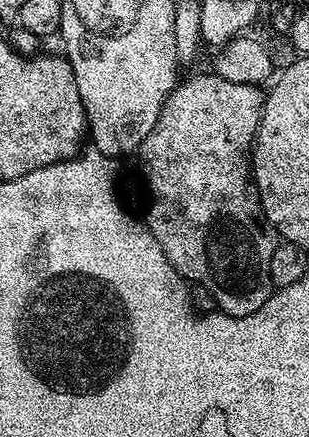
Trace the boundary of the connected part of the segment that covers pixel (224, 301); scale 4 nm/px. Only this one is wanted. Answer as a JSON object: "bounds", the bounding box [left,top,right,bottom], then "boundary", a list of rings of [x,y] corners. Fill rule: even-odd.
{"bounds":[137,72,280,318],"boundary":[[[214,72],[199,74],[196,78],[185,77],[176,85],[171,94],[164,100],[160,108],[160,116],[156,122],[155,130],[145,136],[143,143],[137,149],[137,157],[143,165],[143,186],[147,189],[147,214],[145,221],[149,232],[161,244],[161,252],[173,264],[173,268],[188,283],[196,286],[203,286],[213,296],[216,307],[222,313],[231,315],[232,318],[244,318],[257,308],[267,305],[270,300],[273,287],[269,276],[269,260],[273,260],[273,252],[280,244],[280,239],[275,233],[275,227],[267,220],[267,213],[263,211],[263,206],[259,203],[259,192],[255,189],[253,181],[253,158],[252,150],[255,145],[255,133],[259,131],[259,117],[263,115],[264,91],[257,86],[249,84],[233,84],[233,80],[225,80],[222,76]]]}

